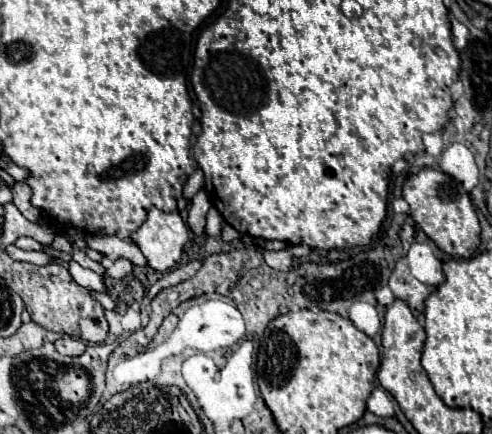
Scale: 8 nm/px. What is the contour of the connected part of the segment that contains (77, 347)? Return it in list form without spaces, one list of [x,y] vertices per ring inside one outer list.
[[[69,335],[61,337],[55,341],[55,349],[61,353],[61,355],[69,355],[69,357],[77,357],[77,355],[83,355],[85,351],[85,343],[81,339],[73,339]]]

